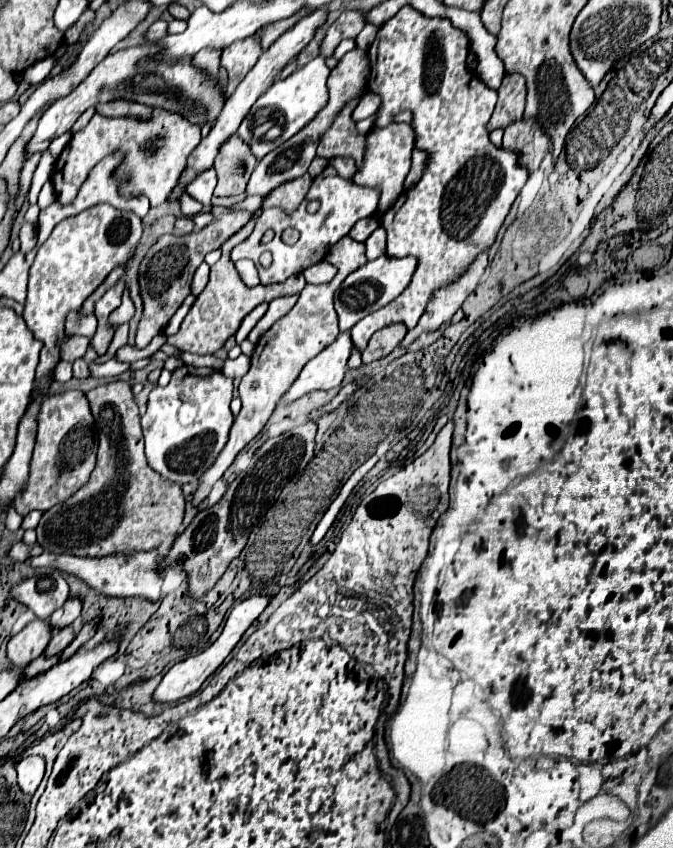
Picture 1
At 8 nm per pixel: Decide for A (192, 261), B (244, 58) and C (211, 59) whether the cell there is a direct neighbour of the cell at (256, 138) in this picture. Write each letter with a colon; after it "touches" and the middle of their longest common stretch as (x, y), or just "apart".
A: apart
B: apart
C: apart

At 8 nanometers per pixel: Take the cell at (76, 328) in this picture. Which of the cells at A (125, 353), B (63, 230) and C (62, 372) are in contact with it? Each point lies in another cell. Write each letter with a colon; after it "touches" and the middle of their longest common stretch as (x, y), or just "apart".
A: apart
B: touches (65, 320)
C: apart

